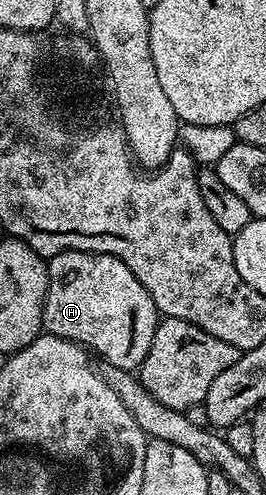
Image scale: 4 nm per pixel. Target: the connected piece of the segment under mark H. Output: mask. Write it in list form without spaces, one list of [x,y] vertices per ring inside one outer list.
[[[64,250],[48,259],[49,287],[43,308],[43,326],[46,331],[60,338],[67,338],[88,348],[94,355],[102,358],[102,363],[115,368],[136,371],[143,364],[147,352],[151,348],[151,340],[155,340],[155,328],[159,315],[155,308],[155,300],[135,280],[135,272],[123,264],[115,256],[92,254],[82,250]]]

